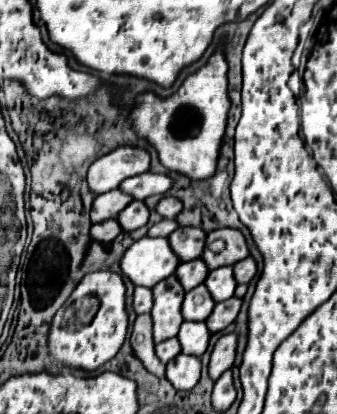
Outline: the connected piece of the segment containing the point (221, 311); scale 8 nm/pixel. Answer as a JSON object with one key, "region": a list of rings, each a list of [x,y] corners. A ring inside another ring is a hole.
{"region":[[[232,296],[232,298],[224,300],[224,302],[218,302],[214,312],[206,320],[210,332],[220,332],[226,326],[230,326],[236,320],[236,316],[238,316],[240,306],[242,306],[242,298],[238,298],[238,296]]]}

